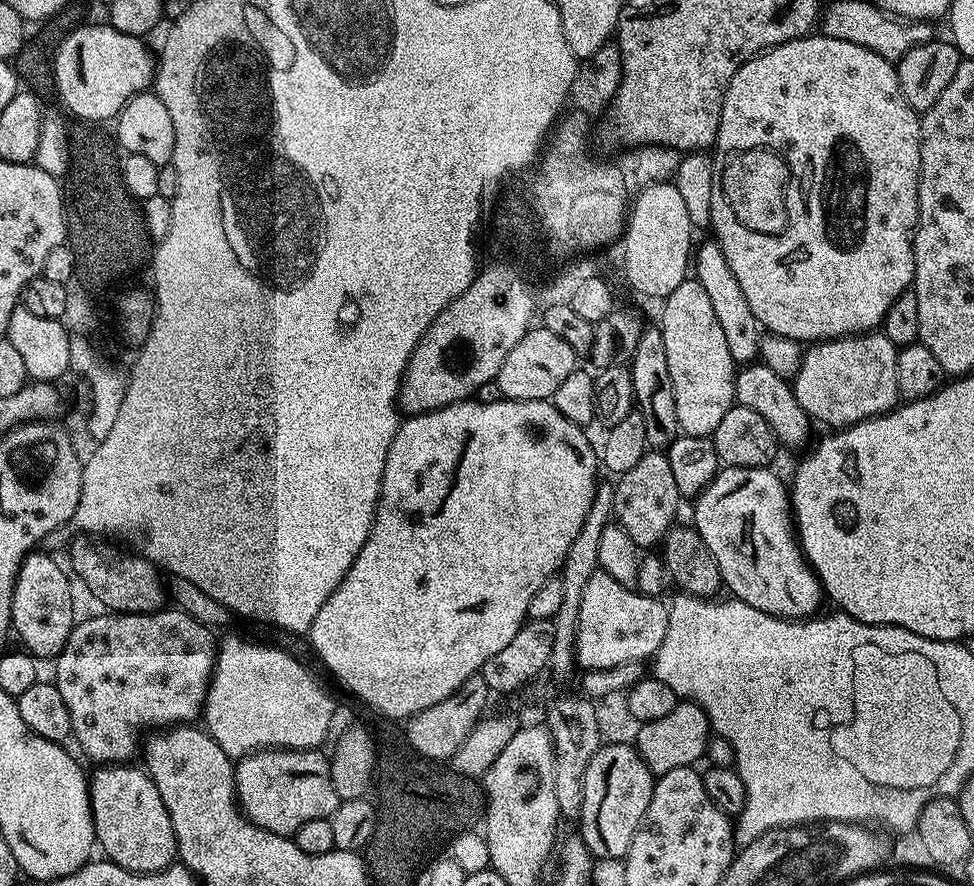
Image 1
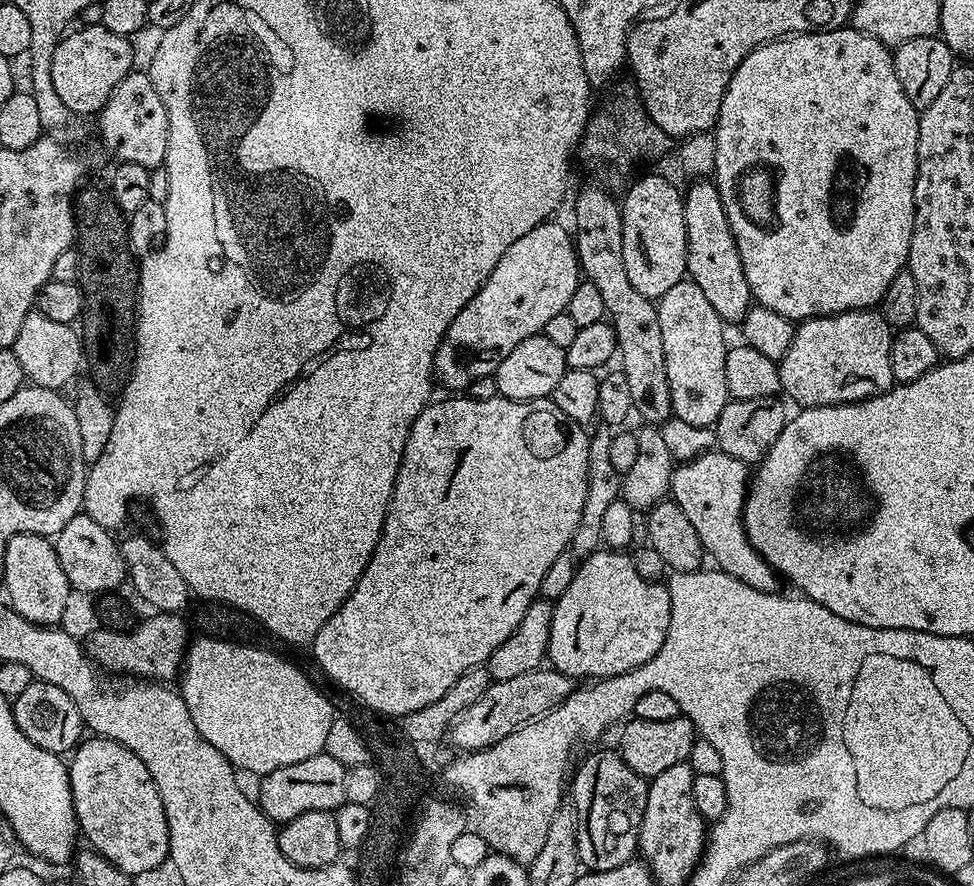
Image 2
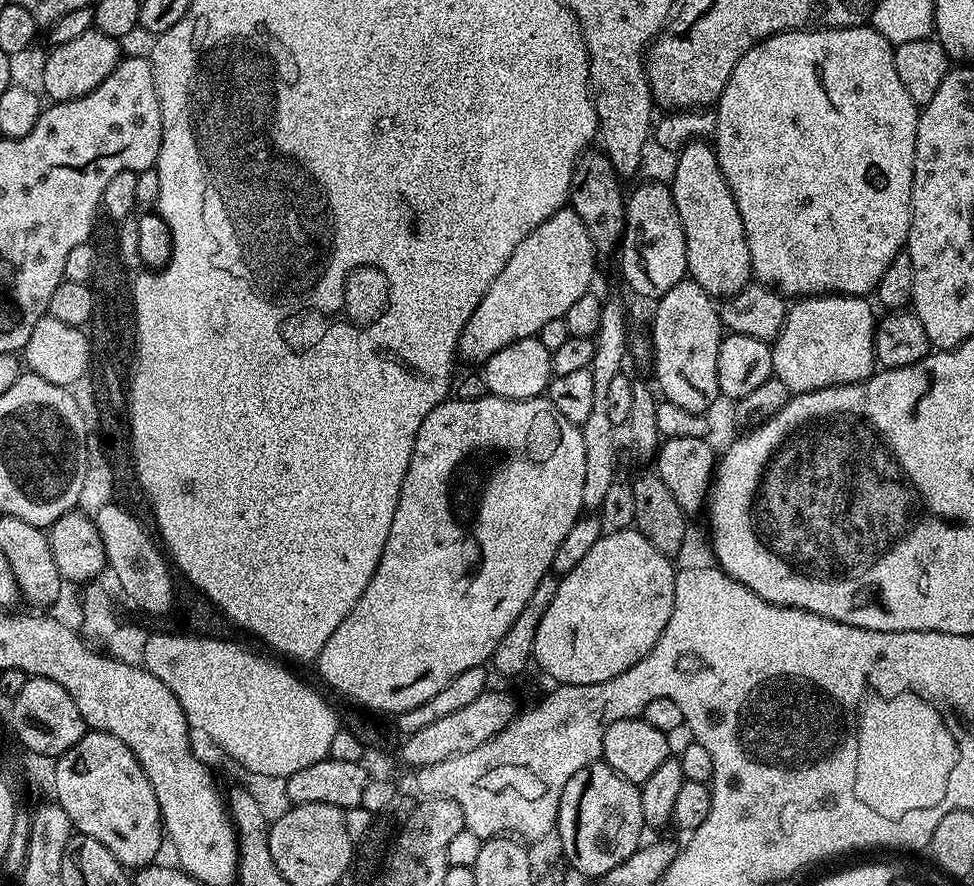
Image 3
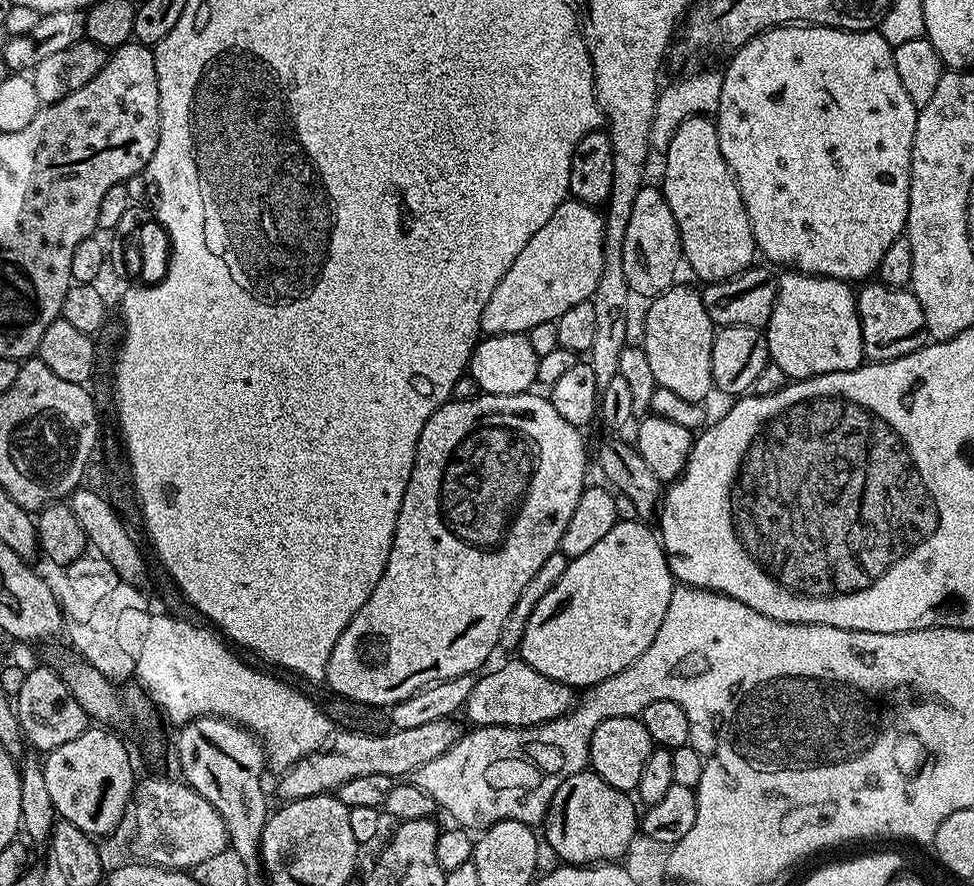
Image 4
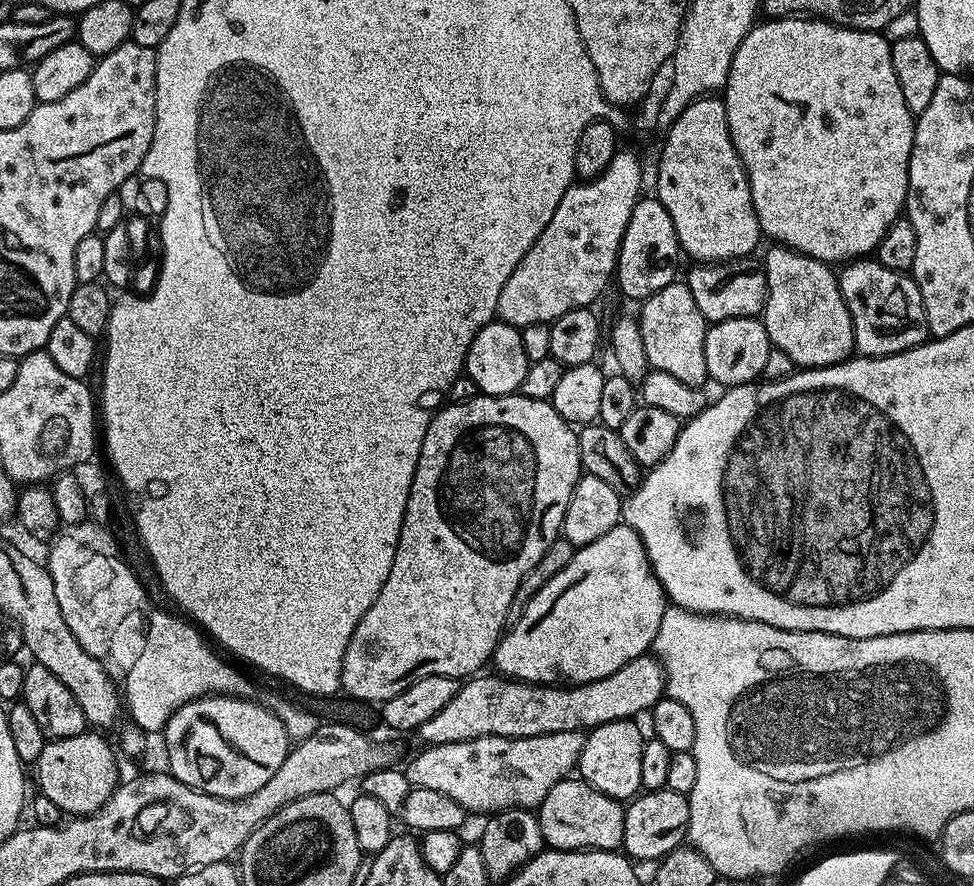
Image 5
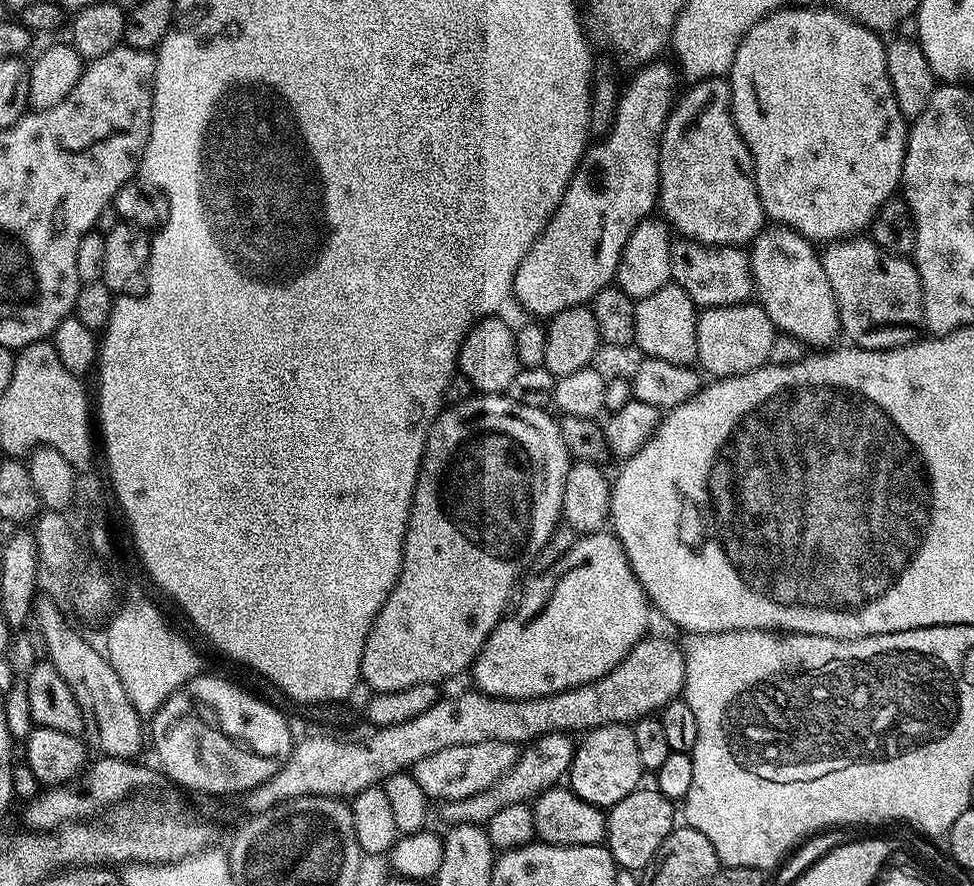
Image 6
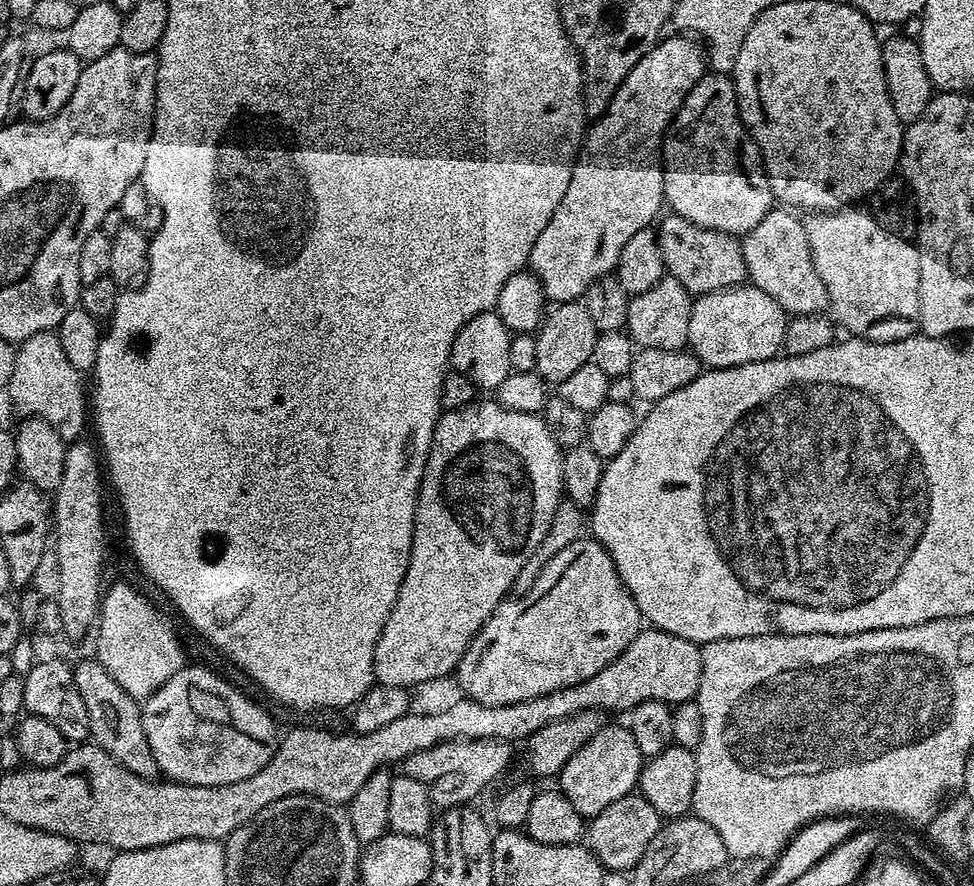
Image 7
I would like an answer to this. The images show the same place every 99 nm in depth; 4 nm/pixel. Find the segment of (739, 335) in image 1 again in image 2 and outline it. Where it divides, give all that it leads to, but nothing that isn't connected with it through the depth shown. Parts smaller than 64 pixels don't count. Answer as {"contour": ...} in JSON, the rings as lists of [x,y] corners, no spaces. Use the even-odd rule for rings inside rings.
{"contour":[[[692,182],[683,193],[686,214],[686,238],[688,239],[687,275],[706,294],[710,306],[718,310],[725,325],[739,325],[748,309],[753,307],[752,291],[746,282],[746,270],[742,270],[742,258],[722,206],[715,183]]]}

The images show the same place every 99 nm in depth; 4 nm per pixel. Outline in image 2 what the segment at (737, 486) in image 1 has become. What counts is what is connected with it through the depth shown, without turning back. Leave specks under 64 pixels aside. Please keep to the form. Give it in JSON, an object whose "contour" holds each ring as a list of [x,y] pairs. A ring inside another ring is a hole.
{"contour":[[[713,450],[673,467],[670,496],[682,514],[690,518],[690,526],[694,526],[705,553],[716,559],[715,567],[719,571],[738,578],[738,582],[746,582],[746,586],[754,590],[771,592],[774,588],[772,568],[757,554],[744,529],[742,509],[744,499],[748,497],[749,483],[749,465],[738,458],[730,458],[730,454]]]}

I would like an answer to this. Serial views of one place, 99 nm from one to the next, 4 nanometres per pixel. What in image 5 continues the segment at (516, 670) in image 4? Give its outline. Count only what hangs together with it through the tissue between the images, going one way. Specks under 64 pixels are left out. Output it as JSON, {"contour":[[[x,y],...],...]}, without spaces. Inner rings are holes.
{"contour":[[[645,654],[634,658],[634,662],[626,662],[622,670],[614,670],[606,678],[598,678],[598,682],[574,684],[571,686],[553,686],[551,684],[526,684],[522,680],[509,680],[499,674],[484,676],[476,674],[465,679],[457,687],[454,698],[434,718],[422,722],[418,730],[420,744],[453,744],[466,742],[483,736],[501,736],[502,738],[530,738],[546,734],[562,734],[563,732],[584,732],[615,720],[630,720],[639,717],[639,712],[647,713],[665,695],[664,668],[655,655]]]}

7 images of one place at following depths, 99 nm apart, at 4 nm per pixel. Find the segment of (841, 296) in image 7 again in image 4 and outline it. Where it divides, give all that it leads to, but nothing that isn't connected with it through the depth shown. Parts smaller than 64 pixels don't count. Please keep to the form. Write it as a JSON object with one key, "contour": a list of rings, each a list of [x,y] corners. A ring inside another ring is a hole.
{"contour":[[[868,282],[861,288],[864,289],[856,292],[856,309],[862,326],[864,355],[869,361],[879,362],[902,358],[924,347],[926,329],[922,306],[911,290],[891,288],[879,282]]]}

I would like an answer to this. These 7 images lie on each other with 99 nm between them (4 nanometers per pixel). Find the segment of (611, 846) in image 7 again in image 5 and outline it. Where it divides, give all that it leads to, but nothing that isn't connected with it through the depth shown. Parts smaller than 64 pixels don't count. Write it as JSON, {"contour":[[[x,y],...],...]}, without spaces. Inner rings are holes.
{"contour":[[[662,787],[656,792],[641,791],[635,798],[627,801],[624,810],[623,851],[633,861],[659,861],[685,843],[690,822],[688,797],[674,790]]]}

